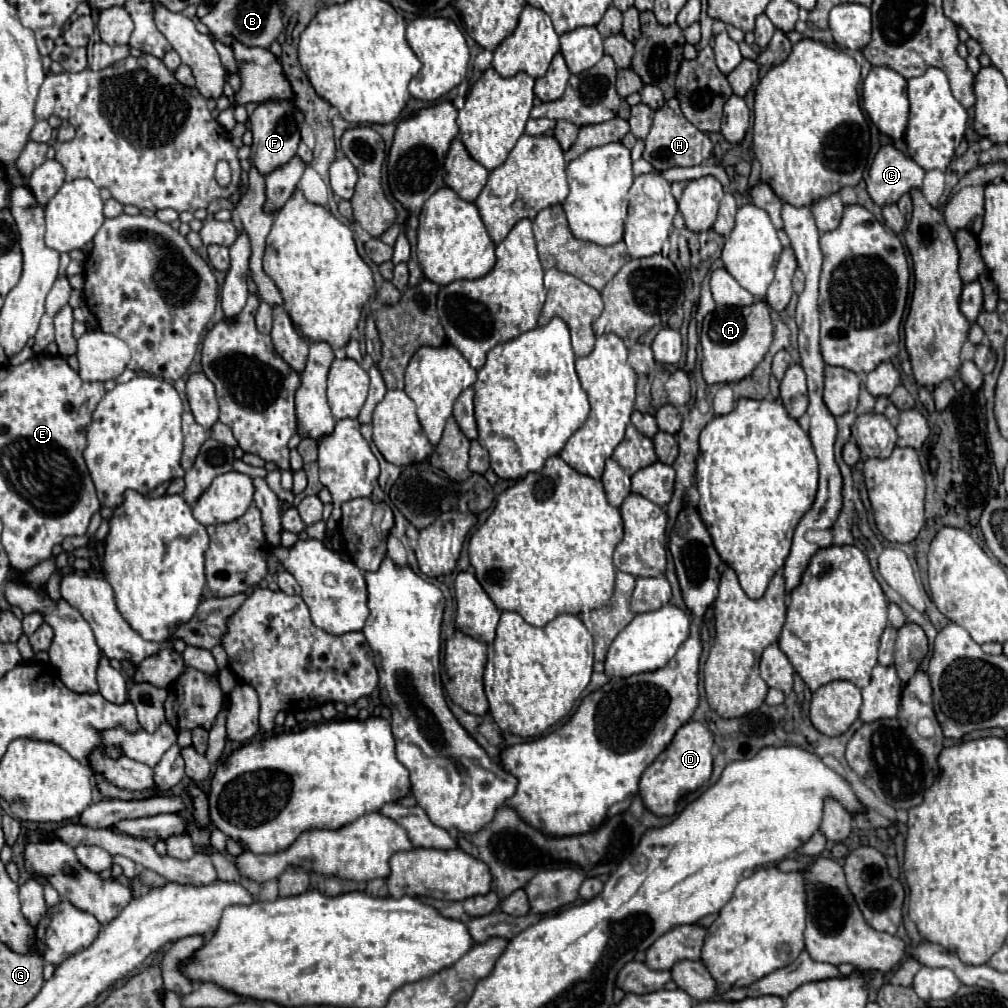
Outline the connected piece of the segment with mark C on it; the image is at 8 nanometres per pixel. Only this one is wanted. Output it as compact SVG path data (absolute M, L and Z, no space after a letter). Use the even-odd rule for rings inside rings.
M885 144L879 148L879 152L871 164L869 178L867 178L867 192L873 198L873 202L879 206L895 204L905 192L911 192L913 188L921 190L923 176L925 176L925 170L919 164L915 164L909 156L899 152L893 144Z

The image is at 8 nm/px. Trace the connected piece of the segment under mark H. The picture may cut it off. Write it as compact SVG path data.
M677 98L667 100L653 116L653 126L651 132L645 140L645 152L643 158L647 162L653 164L653 168L657 172L673 168L673 166L697 166L701 164L705 158L709 158L713 152L713 144L707 138L707 134L703 134L701 130L697 130L693 124L689 124L689 120L685 120Z

